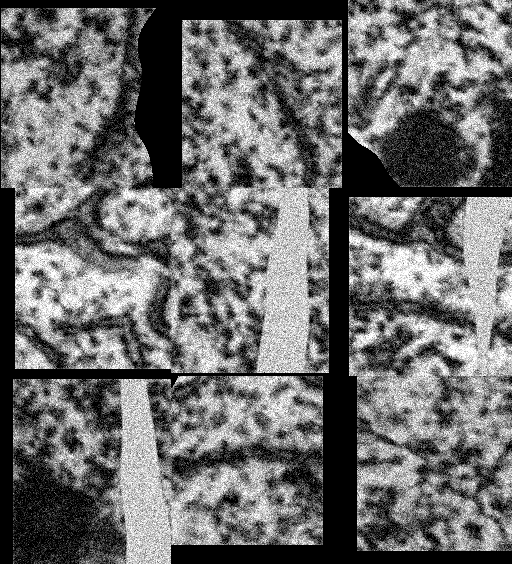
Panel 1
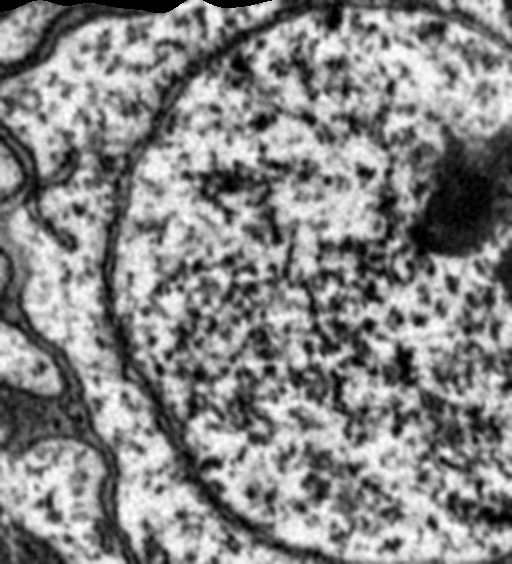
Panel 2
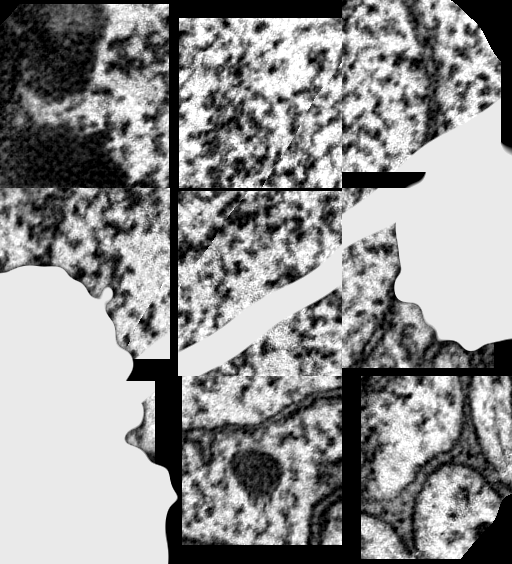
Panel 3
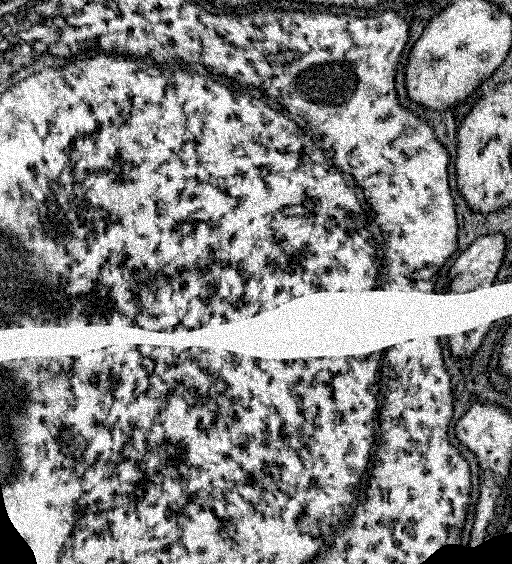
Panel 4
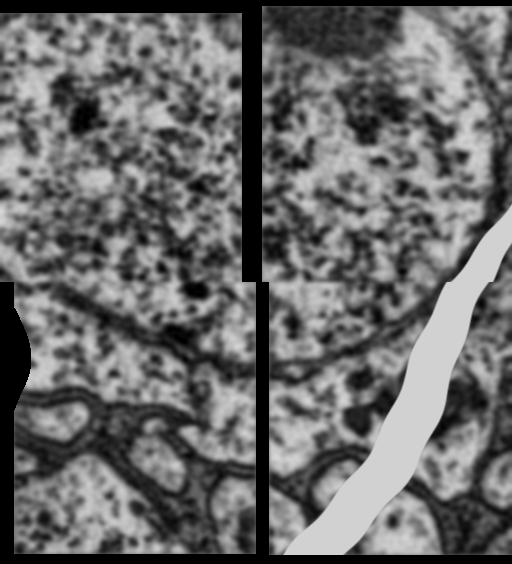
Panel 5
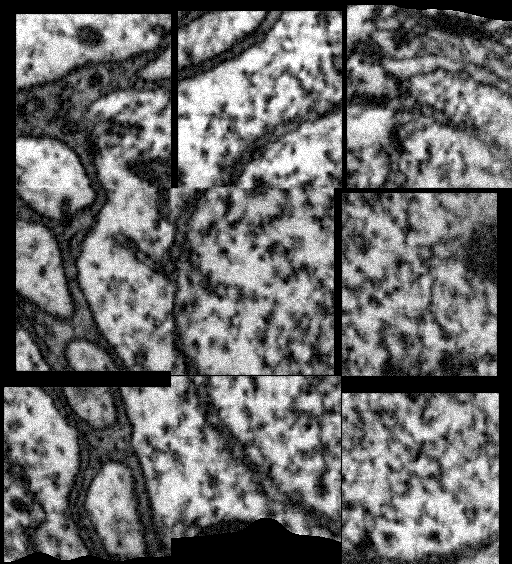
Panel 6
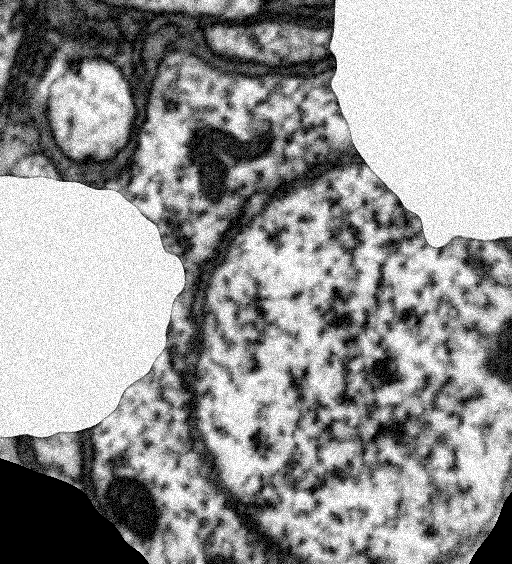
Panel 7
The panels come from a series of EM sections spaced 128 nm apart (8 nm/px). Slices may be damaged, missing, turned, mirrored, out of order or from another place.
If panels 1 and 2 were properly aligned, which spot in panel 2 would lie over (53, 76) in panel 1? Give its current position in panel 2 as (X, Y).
(313, 71)

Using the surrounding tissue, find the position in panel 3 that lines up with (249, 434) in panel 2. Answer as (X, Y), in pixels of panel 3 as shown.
(367, 156)

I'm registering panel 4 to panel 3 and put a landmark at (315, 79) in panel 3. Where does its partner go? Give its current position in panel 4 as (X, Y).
(214, 510)

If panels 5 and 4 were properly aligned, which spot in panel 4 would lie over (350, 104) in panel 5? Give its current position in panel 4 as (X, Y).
(64, 234)

